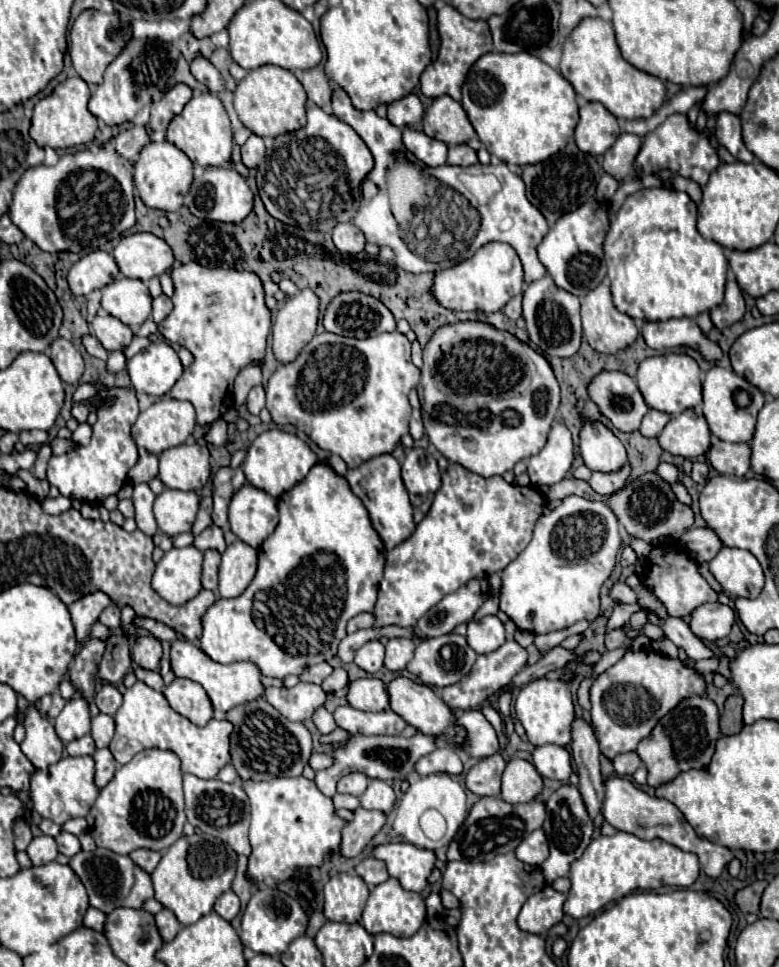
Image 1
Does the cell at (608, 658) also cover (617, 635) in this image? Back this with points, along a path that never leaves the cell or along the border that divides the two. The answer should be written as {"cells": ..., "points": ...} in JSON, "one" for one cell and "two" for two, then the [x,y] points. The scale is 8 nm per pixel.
{"cells":"two","points":[[607,651],[617,650],[618,648],[621,648],[623,646],[628,646]]}

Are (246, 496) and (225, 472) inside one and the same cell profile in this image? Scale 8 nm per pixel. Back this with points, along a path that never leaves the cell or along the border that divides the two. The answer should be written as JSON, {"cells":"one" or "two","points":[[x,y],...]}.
{"cells":"two","points":[[229,529],[228,510],[232,496],[245,483],[247,483]]}

